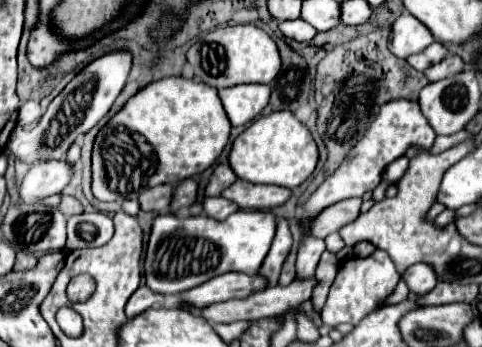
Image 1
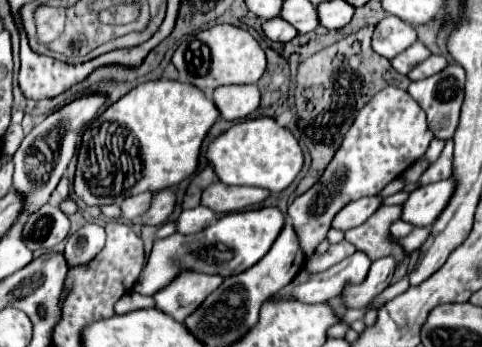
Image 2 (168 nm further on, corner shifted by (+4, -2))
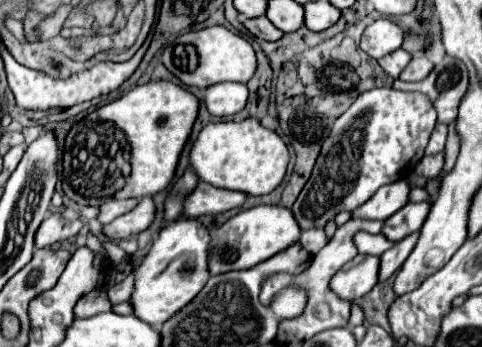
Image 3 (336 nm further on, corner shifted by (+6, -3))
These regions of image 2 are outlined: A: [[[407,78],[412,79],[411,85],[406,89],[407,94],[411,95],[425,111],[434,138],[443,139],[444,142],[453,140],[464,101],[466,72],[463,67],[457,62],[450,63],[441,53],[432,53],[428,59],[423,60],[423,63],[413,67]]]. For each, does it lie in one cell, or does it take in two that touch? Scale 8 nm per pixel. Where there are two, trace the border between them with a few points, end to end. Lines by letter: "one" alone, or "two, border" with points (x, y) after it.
A: two, border (449, 63), (438, 72), (412, 81)

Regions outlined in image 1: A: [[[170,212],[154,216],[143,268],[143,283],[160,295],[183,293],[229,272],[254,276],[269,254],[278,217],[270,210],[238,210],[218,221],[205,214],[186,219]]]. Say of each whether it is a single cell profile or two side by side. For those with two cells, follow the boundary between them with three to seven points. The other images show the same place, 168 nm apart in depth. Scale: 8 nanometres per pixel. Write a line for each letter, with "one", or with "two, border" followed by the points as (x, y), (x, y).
A: one

